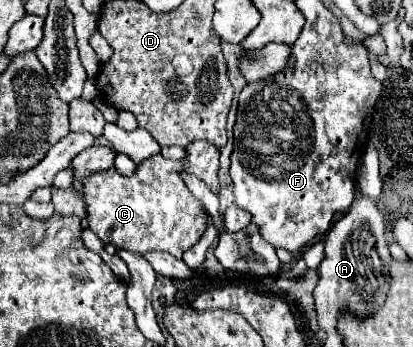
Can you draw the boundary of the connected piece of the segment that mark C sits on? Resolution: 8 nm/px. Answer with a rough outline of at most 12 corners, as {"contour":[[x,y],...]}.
{"contour":[[219,150],[155,154],[83,182],[89,228],[181,258],[207,230],[189,172],[219,194]]}

